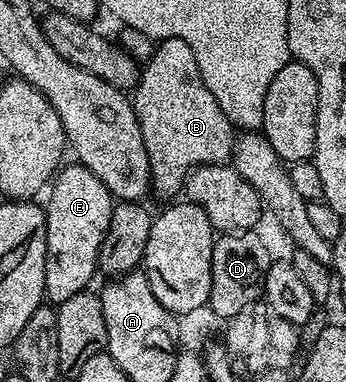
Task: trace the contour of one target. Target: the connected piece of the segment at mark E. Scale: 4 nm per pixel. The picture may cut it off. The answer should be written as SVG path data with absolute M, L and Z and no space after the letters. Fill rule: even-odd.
M73 161L71 165L62 166L52 180L49 191L49 203L44 204L45 228L47 229L47 253L45 254L45 293L50 304L56 305L67 301L67 297L75 297L75 293L86 290L90 286L93 274L98 274L97 258L103 245L103 237L107 233L107 225L111 221L111 213L115 206L113 194L91 173L91 169Z

